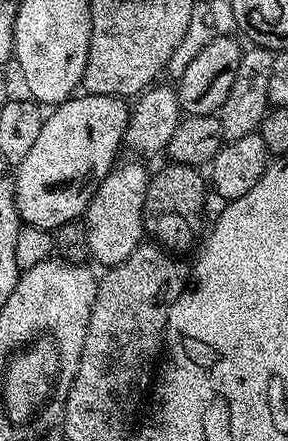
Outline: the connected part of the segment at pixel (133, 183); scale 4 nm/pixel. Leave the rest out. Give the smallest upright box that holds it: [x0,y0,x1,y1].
[82,162,150,267]

